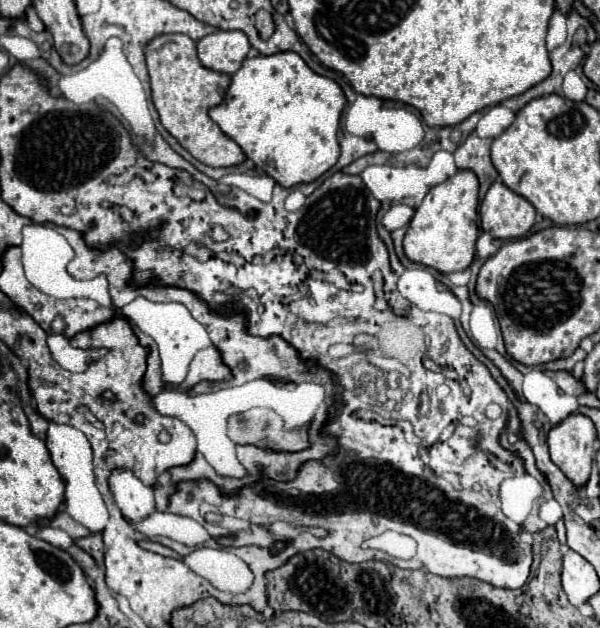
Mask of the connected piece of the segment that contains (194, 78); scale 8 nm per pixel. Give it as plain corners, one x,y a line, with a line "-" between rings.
156,35
144,49
144,55
146,55
146,65
148,65
148,75
150,75
150,89
152,89
152,101
154,101
154,107
160,115
160,123
162,127
178,139
178,143
194,157
198,159
200,163
204,165
210,165
210,167
236,167
244,161
244,153
242,149
232,141
228,139
220,127
208,117
208,109
214,105
214,103
222,103
224,95
226,95
226,89
230,85
230,75
224,75
224,73
218,73
218,71
212,71
212,69
206,69
202,67
202,63
198,61
196,57
196,45
190,37
186,35

